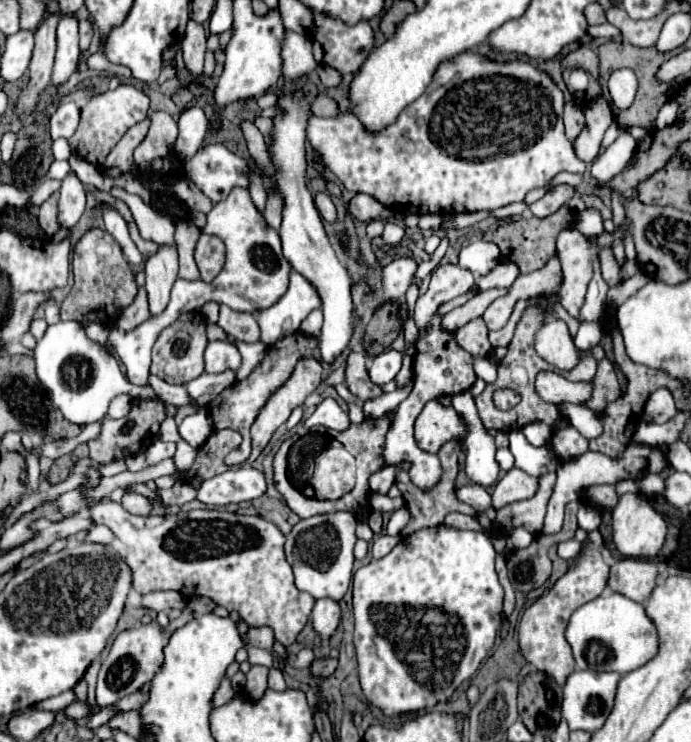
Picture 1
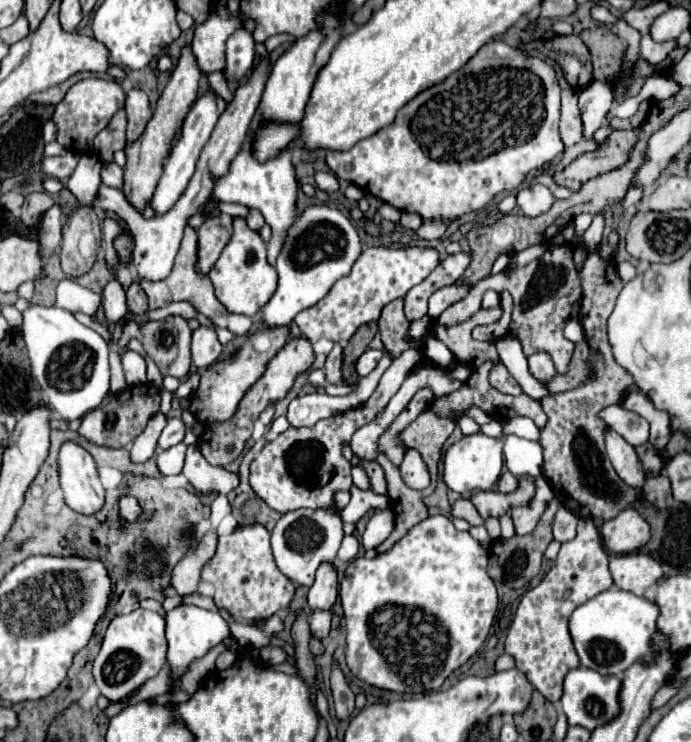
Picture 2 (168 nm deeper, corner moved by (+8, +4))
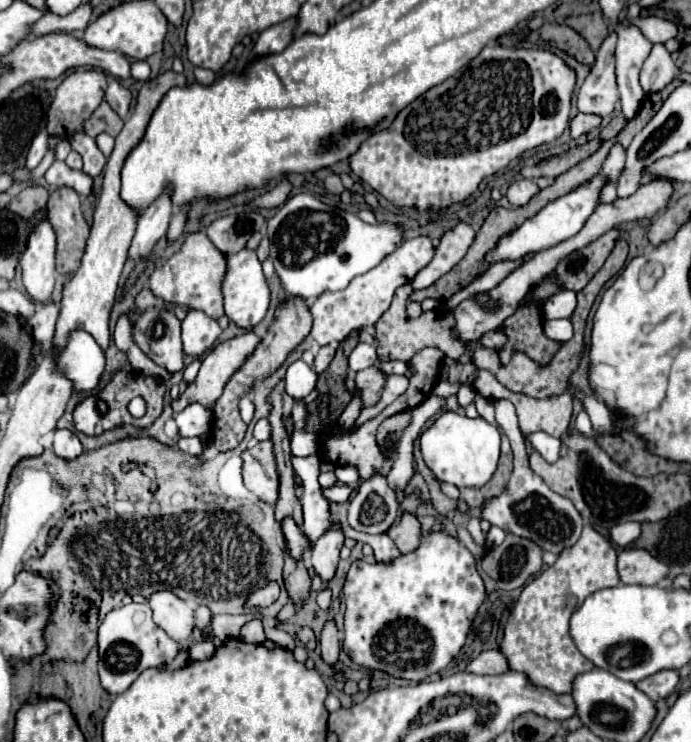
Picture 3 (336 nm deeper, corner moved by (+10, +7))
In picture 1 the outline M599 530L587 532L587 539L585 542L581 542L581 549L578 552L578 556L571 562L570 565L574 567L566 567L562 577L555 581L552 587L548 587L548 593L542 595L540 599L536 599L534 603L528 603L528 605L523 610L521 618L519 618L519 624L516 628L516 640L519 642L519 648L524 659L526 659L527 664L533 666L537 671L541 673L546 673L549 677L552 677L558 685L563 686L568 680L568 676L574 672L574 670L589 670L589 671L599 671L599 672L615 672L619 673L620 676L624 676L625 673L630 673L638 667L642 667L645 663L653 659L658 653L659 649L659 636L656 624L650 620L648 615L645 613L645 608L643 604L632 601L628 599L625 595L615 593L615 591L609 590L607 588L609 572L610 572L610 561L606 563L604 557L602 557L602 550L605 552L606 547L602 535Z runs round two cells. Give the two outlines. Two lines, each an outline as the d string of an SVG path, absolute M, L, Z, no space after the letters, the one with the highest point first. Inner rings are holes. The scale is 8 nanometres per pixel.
M599 530L587 532L587 539L585 542L581 542L581 549L578 552L578 556L571 562L570 565L574 567L566 567L562 577L555 581L552 587L548 587L548 593L542 595L540 599L536 599L534 603L528 603L523 610L521 618L519 618L519 624L516 628L516 640L519 642L519 648L527 664L533 666L537 671L546 673L549 677L552 677L558 685L563 686L568 680L568 676L577 670L576 662L573 657L571 647L565 637L567 625L570 620L570 616L581 605L585 605L596 597L599 597L605 591L608 584L610 561L606 563L604 557L602 557L602 550L605 552L606 547L602 535Z
M605 588L605 591L570 616L565 637L571 647L577 670L630 673L658 653L656 624L645 613L643 604Z

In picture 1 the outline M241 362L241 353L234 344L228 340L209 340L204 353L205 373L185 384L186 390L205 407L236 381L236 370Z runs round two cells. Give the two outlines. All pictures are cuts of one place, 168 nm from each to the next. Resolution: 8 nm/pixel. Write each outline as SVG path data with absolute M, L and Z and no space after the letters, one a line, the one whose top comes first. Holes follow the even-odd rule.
M228 340L208 341L204 353L205 373L218 374L241 367L242 356Z
M226 370L218 374L202 373L197 379L185 384L186 390L197 403L205 407L224 388L236 381L236 372L236 370Z

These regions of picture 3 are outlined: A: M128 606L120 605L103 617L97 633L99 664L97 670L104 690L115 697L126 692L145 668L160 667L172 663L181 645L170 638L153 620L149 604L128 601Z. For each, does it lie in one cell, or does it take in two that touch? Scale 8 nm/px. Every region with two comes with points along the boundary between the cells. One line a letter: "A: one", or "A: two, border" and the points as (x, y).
A: one

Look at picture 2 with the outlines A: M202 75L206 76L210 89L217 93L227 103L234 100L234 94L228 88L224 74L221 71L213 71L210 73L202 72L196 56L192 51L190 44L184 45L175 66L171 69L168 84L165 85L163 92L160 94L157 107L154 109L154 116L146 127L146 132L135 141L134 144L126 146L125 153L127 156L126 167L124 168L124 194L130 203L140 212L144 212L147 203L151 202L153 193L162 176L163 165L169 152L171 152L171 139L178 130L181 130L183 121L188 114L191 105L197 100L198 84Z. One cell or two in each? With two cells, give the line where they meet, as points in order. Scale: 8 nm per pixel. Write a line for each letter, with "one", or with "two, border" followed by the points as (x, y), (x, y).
A: one

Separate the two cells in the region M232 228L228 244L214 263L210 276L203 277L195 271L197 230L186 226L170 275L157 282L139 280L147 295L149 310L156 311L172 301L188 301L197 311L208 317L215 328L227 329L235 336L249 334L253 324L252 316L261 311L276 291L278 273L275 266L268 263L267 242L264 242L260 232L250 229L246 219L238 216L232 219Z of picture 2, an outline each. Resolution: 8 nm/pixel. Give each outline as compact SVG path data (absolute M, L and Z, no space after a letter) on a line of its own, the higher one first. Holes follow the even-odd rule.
M238 216L233 217L232 228L232 235L218 261L214 263L210 278L215 295L225 309L230 313L252 318L274 295L278 284L278 273L275 266L268 263L267 242L264 242L260 232L250 229L246 219Z
M186 226L183 231L182 242L180 242L179 251L174 261L173 269L163 281L147 282L139 280L142 289L147 295L149 302L149 310L156 311L169 302L188 301L195 307L197 311L204 314L215 326L215 328L224 328L231 331L232 334L244 336L249 334L252 327L252 319L247 315L239 315L230 313L225 309L224 305L218 301L215 295L215 289L212 285L210 276L200 276L195 271L195 260L197 260L197 230L190 226Z

